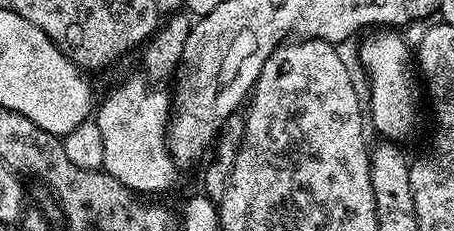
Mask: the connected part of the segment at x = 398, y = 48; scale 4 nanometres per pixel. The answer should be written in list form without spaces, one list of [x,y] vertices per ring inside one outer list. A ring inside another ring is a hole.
[[[378,30],[375,31],[378,32],[375,34],[375,36],[370,36],[367,38],[365,41],[364,39],[361,41],[361,48],[359,50],[359,56],[362,59],[362,64],[364,68],[366,69],[366,73],[369,76],[370,79],[370,92],[371,92],[371,98],[368,103],[368,120],[370,123],[370,120],[372,123],[374,123],[374,128],[376,131],[379,132],[380,135],[379,137],[385,138],[387,141],[390,142],[402,142],[400,140],[404,139],[405,136],[410,136],[414,132],[414,123],[417,122],[418,120],[418,92],[416,89],[414,89],[414,76],[415,73],[412,71],[412,48],[410,45],[410,48],[408,45],[405,44],[404,41],[401,40],[400,37],[397,36],[396,33],[397,31],[394,30]]]

